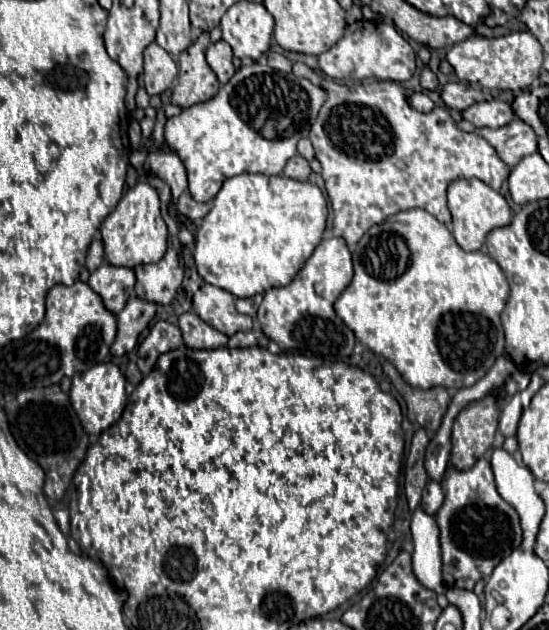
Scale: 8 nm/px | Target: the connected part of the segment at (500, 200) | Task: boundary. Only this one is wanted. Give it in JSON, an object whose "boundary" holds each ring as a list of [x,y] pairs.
{"boundary":[[[476,178],[456,180],[448,186],[448,208],[452,212],[452,222],[454,222],[452,234],[460,244],[460,248],[466,252],[480,250],[486,242],[488,232],[492,232],[494,228],[502,228],[512,220],[512,210],[504,200],[504,196]]]}

